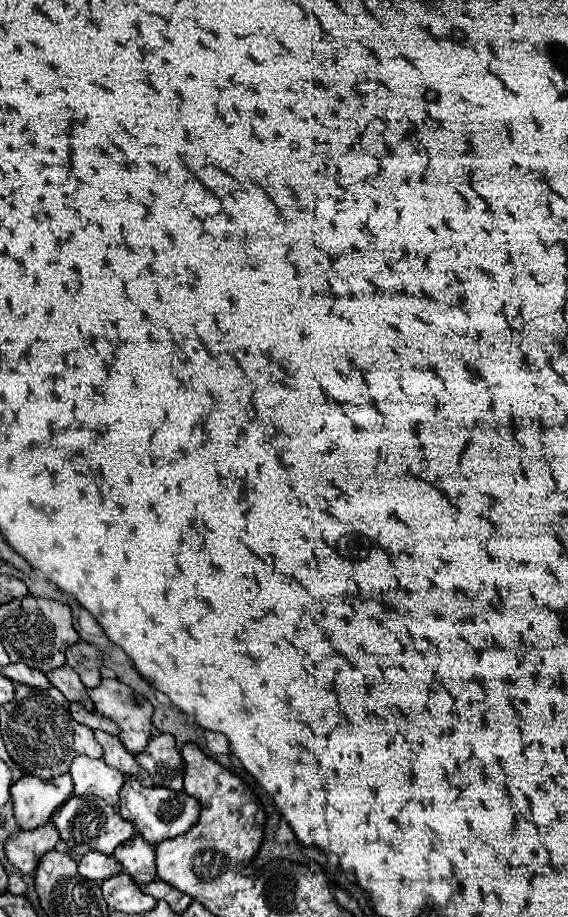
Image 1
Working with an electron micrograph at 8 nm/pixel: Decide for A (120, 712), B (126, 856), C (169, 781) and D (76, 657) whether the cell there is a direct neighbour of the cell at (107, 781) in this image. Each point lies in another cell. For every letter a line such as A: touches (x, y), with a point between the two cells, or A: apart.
A: apart
B: apart
C: apart
D: apart

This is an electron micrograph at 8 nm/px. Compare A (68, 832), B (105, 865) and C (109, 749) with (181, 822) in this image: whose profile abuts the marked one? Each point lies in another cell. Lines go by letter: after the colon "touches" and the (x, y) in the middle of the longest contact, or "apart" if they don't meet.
A: touches (126, 819)
B: apart
C: touches (139, 780)

